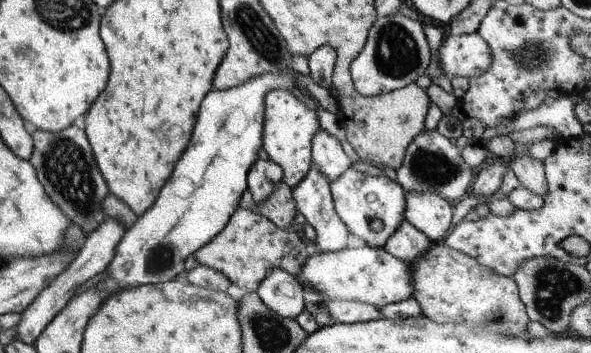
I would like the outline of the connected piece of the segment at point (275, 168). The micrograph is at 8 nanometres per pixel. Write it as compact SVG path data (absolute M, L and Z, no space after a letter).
M257 157L247 170L246 189L255 203L261 203L281 178L282 169L276 163Z

